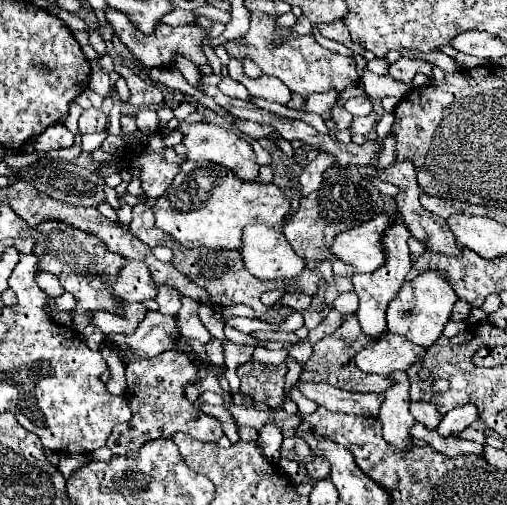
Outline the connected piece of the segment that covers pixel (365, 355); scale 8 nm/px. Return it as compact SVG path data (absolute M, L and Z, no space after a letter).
M388 332L379 342L369 344L355 356L355 364L363 372L389 376L397 370L407 372L415 362L427 356L427 348L411 344L407 338Z

